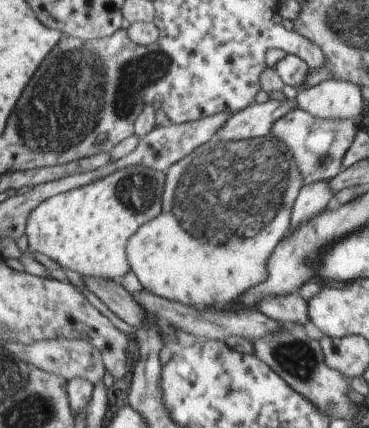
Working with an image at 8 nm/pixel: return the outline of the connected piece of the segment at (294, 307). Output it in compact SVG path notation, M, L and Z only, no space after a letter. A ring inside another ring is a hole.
M299 293L265 297L259 301L261 313L283 324L306 325L309 322L308 302Z

